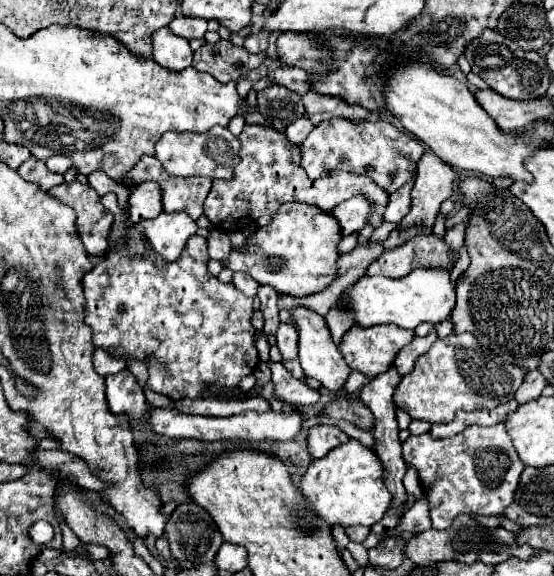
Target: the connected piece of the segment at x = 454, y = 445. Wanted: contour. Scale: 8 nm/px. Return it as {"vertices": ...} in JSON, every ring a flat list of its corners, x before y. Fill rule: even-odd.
{"vertices":[[503,424,495,426,469,426,461,434,453,438,435,440,429,434,421,436,409,436,407,442,403,442,403,458,407,466,417,470,423,496,429,502,429,516,433,522,433,528,445,530,457,514,479,514,479,516,501,516,503,510,513,502,515,490,519,484,519,476,523,472,523,464,511,444,511,438]]}

